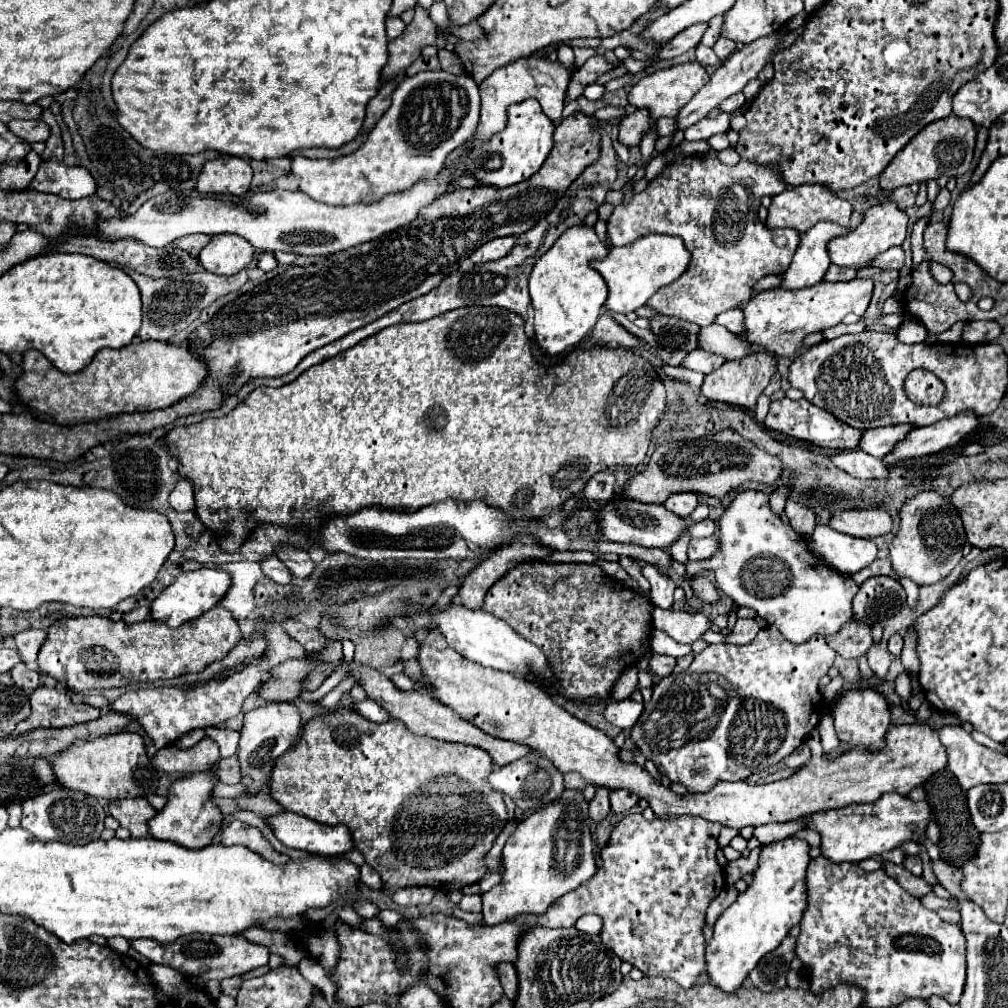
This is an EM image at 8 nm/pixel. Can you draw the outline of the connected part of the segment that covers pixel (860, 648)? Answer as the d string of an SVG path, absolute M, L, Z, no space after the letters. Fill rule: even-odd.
M856 621L844 623L838 633L826 637L826 643L844 659L858 659L866 655L866 651L872 647L870 625Z

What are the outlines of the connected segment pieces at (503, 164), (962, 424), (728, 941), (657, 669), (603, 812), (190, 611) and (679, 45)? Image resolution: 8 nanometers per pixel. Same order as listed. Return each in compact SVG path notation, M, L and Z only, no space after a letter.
M536 99L510 105L506 129L498 133L494 139L490 139L486 145L470 153L468 173L480 179L480 185L494 185L494 187L510 187L520 181L526 181L542 167L548 153L552 151L554 129L556 125L544 115Z
M958 415L958 419L946 419L946 423L932 423L930 427L912 429L902 441L896 443L894 451L882 457L882 463L886 467L892 467L898 461L940 453L948 447L958 445L958 441L976 425L978 419L974 419L974 415Z
M788 837L762 849L752 885L722 911L714 925L714 935L706 945L706 973L710 981L726 991L736 993L758 961L776 949L794 925L800 923L806 909L806 867L810 863L806 841Z
M654 655L650 659L650 669L654 671L656 677L668 677L676 667L676 659L674 657L660 657L660 655Z
M596 787L594 799L588 803L590 805L590 817L600 823L608 813L610 813L610 799L608 799L610 791L606 787Z
M202 567L198 571L190 571L190 573L180 573L150 605L150 617L154 621L160 621L172 629L180 627L186 621L192 621L196 617L200 617L202 613L206 613L210 607L214 607L216 603L222 601L222 597L226 595L226 591L230 589L232 579L228 573L220 571L220 569L210 569L210 567Z
M698 23L698 25L694 25L694 27L688 27L686 31L678 33L670 43L662 45L662 49L660 49L660 53L658 53L658 59L668 61L668 59L680 57L682 53L694 49L694 47L700 43L700 39L702 39L706 27L708 27L708 23Z

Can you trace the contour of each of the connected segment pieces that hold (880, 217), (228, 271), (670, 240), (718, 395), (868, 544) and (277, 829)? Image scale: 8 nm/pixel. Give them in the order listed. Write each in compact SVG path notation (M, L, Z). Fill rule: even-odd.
M882 203L882 205L870 207L864 215L864 221L850 235L832 239L832 243L828 245L830 261L840 267L864 269L864 267L868 267L870 261L874 261L886 249L890 249L894 245L902 245L906 239L906 227L908 227L908 217L894 203Z
M214 235L210 243L200 251L200 263L206 271L216 275L236 275L250 265L254 247L238 235Z
M646 235L628 245L612 247L604 259L594 259L590 265L604 277L608 285L606 309L614 313L630 313L642 305L664 285L676 281L688 267L690 253L682 239L668 235Z
M766 351L750 353L750 355L742 357L742 359L726 361L722 367L718 367L710 375L706 375L701 387L702 395L706 399L710 399L710 401L722 401L722 403L728 403L728 405L734 405L734 407L742 407L742 409L754 411L756 399L768 387L768 383L774 377L776 371L778 371L778 361L776 361L774 355L770 355Z
M818 523L812 537L808 539L810 549L816 557L842 575L854 575L868 567L878 553L872 539L858 539L834 531L830 525Z
M290 811L268 817L266 823L272 825L274 835L292 849L320 855L340 855L354 849L346 825L322 825Z

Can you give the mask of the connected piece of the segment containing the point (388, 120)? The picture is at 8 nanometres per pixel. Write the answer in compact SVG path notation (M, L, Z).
M422 71L414 77L404 77L392 93L392 105L376 123L374 131L370 131L368 139L354 151L352 155L342 155L336 159L308 159L308 157L294 157L292 161L292 175L300 181L300 191L310 195L312 199L326 203L326 205L354 205L354 203L372 203L374 199L382 199L390 191L406 191L418 179L430 179L436 175L448 153L462 145L474 131L478 123L480 111L480 93L474 79L468 75L452 75L446 71Z

